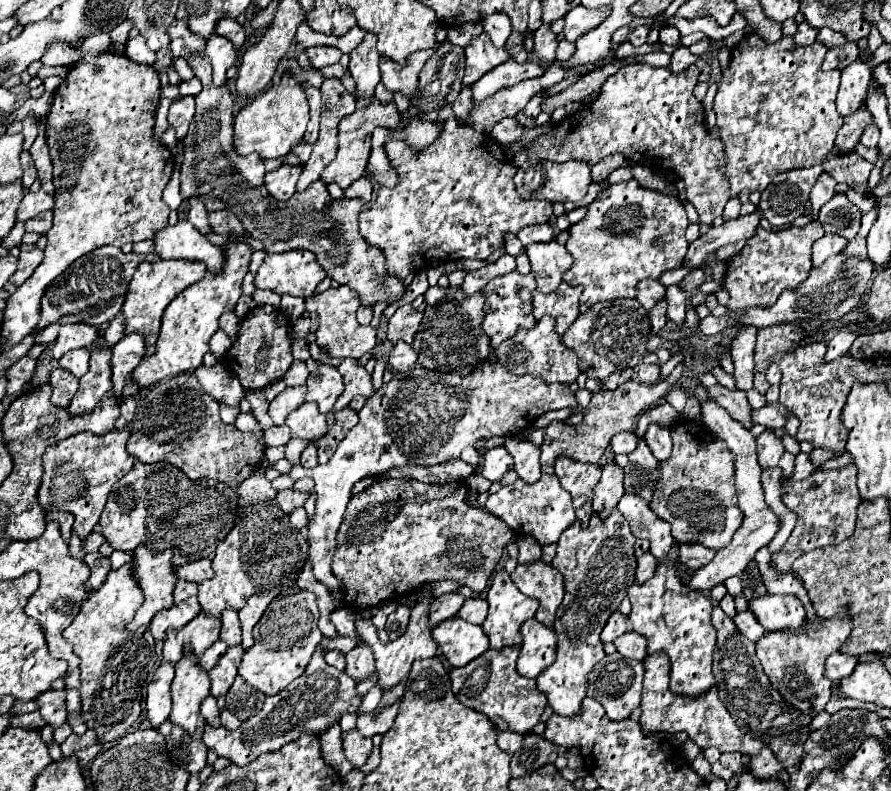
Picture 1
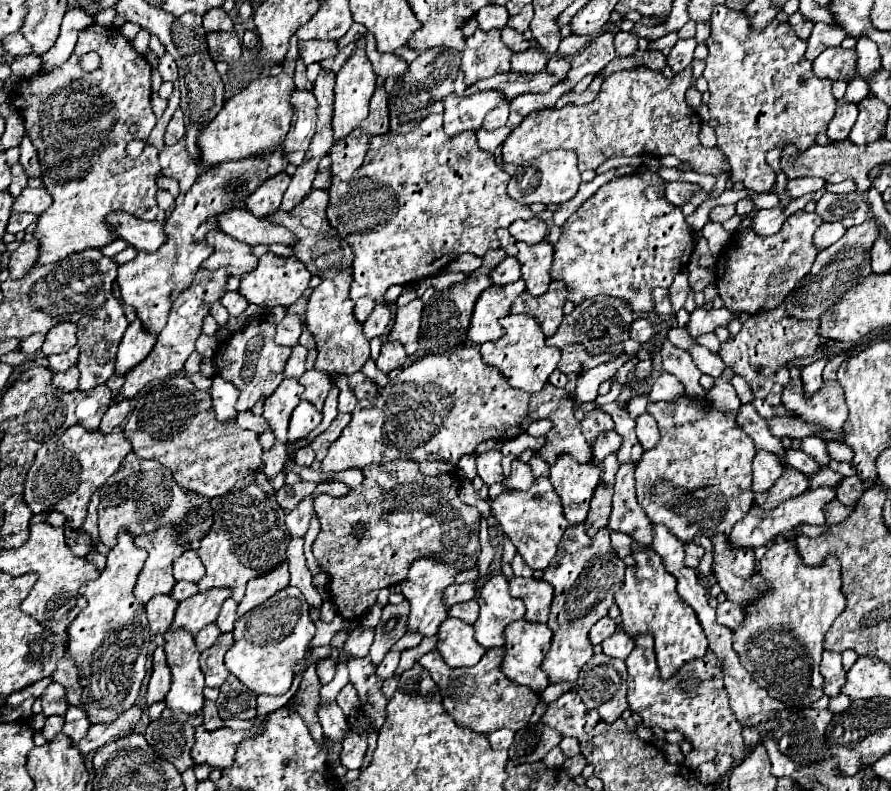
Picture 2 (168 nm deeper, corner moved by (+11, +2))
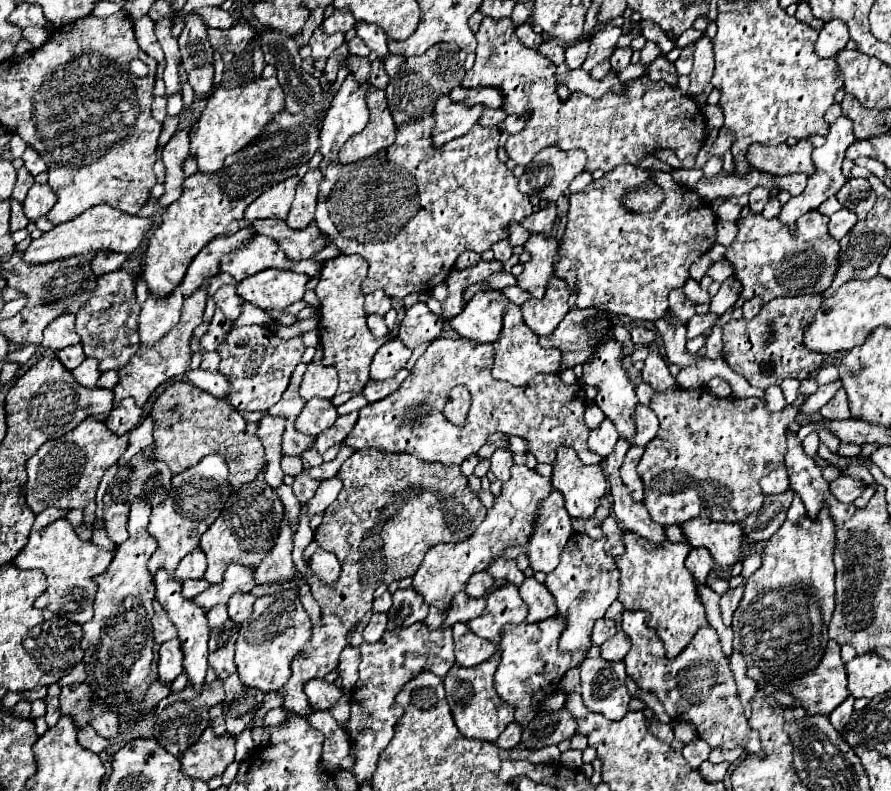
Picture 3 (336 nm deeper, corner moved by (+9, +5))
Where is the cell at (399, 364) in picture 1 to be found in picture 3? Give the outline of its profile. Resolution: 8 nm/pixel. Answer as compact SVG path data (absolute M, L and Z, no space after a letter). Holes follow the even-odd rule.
M397 338L389 340L377 350L371 362L371 380L393 378L401 368L405 368L409 358L411 358L411 350L405 344L401 344Z

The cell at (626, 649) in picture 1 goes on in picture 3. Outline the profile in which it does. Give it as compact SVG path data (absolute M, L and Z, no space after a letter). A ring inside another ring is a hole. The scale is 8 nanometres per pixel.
M619 630L615 636L611 636L607 642L601 644L601 658L609 662L621 662L631 648L631 642L623 630Z

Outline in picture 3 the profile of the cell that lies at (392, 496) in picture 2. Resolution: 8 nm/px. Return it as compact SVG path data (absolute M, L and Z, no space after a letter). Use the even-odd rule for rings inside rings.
M359 450L347 458L339 470L343 480L341 494L325 510L321 526L315 530L315 540L327 552L333 552L341 562L341 576L333 588L325 588L319 578L311 578L309 586L315 600L321 606L321 624L313 626L311 640L303 646L291 662L291 680L279 690L283 696L283 706L295 714L307 718L311 706L305 702L303 684L311 678L323 678L329 672L337 670L339 654L347 646L347 634L351 628L371 610L373 592L381 582L403 580L417 572L421 558L427 550L439 542L461 542L473 534L473 530L483 522L487 508L467 486L467 478L461 472L461 466L441 466L439 462L425 462L409 454L391 454L381 450Z

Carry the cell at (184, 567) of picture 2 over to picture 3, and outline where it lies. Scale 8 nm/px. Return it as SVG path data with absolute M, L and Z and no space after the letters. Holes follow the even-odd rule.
M197 548L197 550L189 552L189 554L181 560L181 564L179 564L177 570L175 570L175 578L181 580L181 582L183 582L183 580L189 580L189 578L203 578L205 570L207 570L205 554Z

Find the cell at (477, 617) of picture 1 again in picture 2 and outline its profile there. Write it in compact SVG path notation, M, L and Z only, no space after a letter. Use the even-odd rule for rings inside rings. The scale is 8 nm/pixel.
M475 599L465 601L465 603L457 603L449 609L449 617L457 617L465 623L473 623L477 619L477 615L479 615L479 605Z

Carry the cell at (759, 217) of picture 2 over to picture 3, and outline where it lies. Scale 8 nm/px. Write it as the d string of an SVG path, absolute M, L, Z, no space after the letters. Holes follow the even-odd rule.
M841 116L841 118L837 118L837 120L829 126L829 134L825 136L825 144L823 144L821 148L815 148L815 150L813 150L813 164L817 166L817 170L815 170L815 174L809 176L807 188L805 188L799 196L791 198L791 200L783 206L783 210L781 210L781 214L779 214L779 220L781 220L781 222L785 222L785 224L789 224L789 226L795 224L795 220L797 220L801 214L807 214L809 210L817 210L827 198L835 196L837 190L841 190L841 186L847 182L847 178L845 178L843 172L841 172L841 162L843 162L843 158L845 158L845 150L851 146L853 140L855 140L855 136L853 136L853 122L851 122L849 118Z

